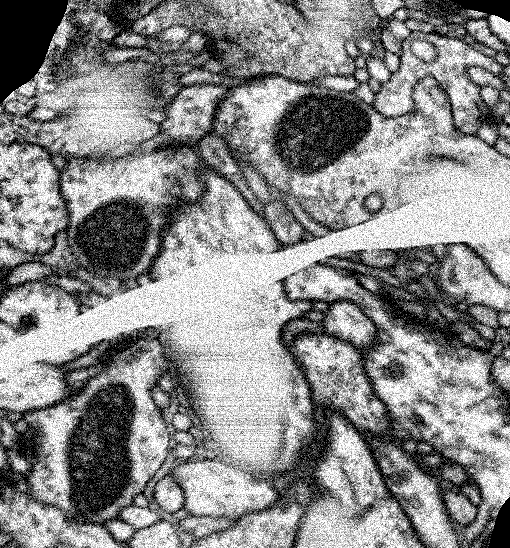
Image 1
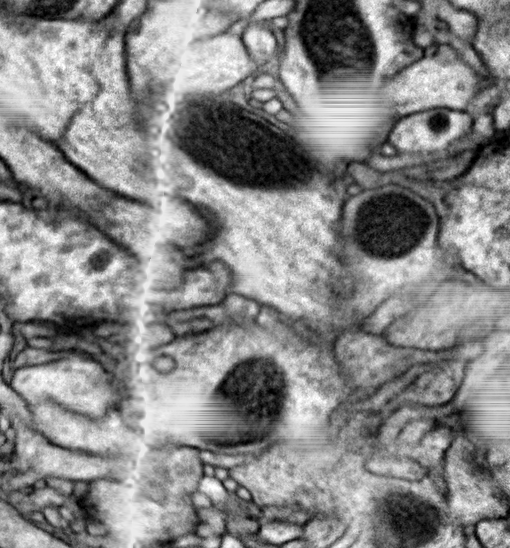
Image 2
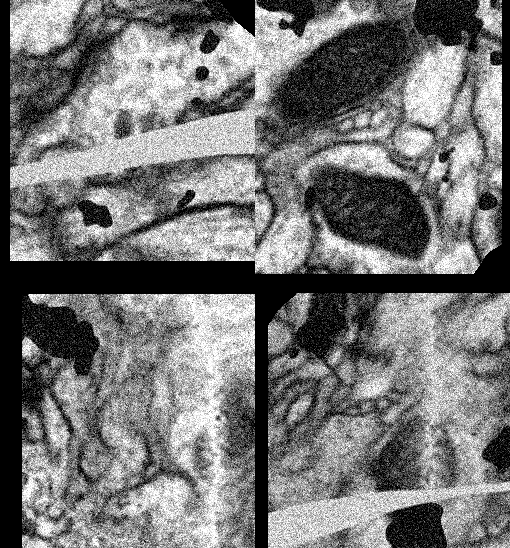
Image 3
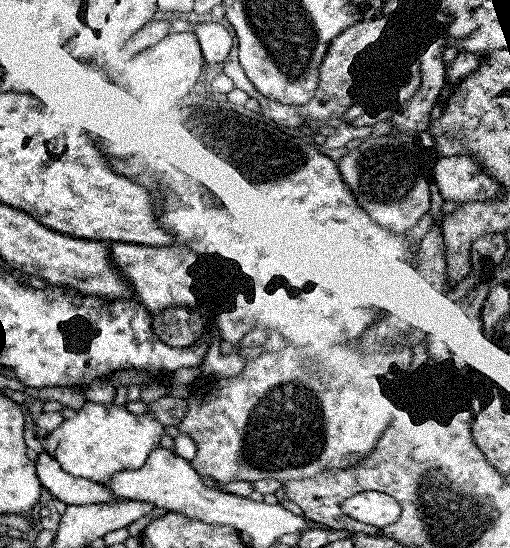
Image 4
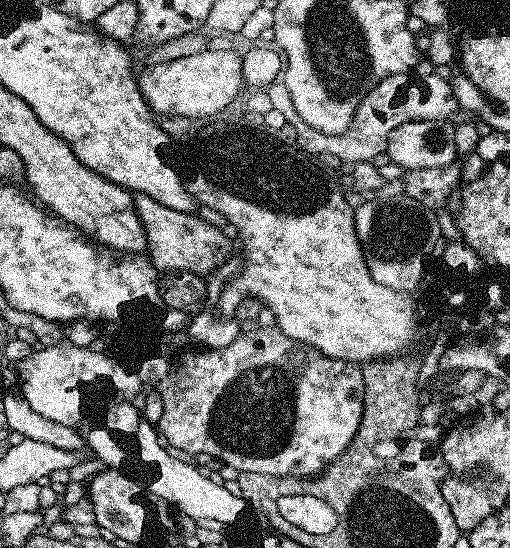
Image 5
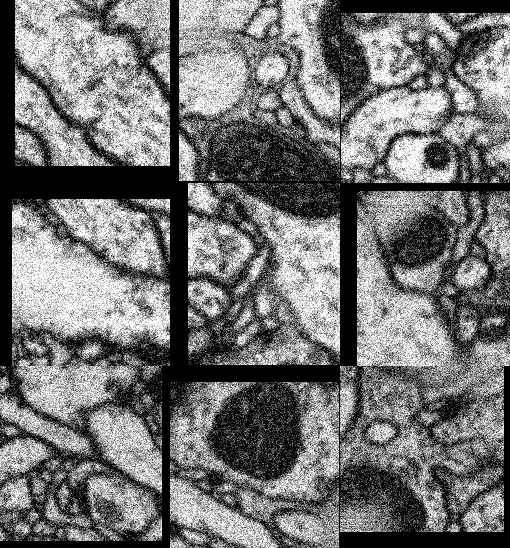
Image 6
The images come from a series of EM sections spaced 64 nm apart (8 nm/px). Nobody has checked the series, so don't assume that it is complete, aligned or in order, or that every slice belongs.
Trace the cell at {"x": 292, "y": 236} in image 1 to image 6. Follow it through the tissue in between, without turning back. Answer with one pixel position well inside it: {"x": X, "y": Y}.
{"x": 265, "y": 301}

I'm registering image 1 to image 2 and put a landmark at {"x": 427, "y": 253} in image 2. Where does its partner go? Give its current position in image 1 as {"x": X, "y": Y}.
{"x": 87, "y": 198}

